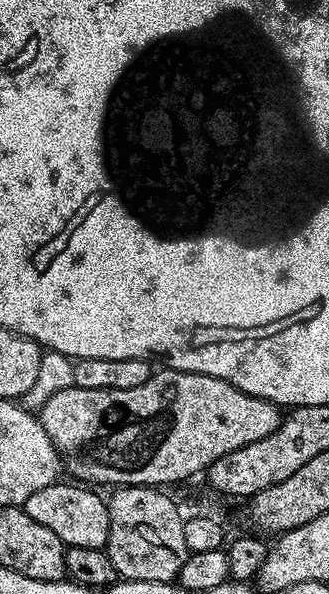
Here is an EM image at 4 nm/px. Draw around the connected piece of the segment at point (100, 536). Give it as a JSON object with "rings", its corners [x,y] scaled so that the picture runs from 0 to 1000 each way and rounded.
{"rings":[[[170,811],[137,818],[137,825],[112,825],[112,832],[88,832],[82,843],[67,848],[70,857],[88,865],[88,872],[106,874],[122,886],[161,892],[161,899],[173,899],[173,906],[185,906],[185,912],[207,923],[246,919],[249,923],[322,924],[331,906],[331,859],[322,840],[310,833],[301,837],[289,830],[298,827],[280,825],[274,820],[243,818],[228,811],[191,813]]]}

